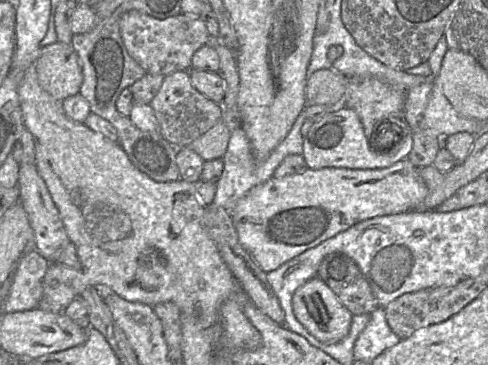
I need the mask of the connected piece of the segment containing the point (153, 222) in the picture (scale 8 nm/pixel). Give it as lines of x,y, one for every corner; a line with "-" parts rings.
35,64
26,69
18,86
18,97
24,126
34,139
35,165
82,264
81,270
59,263
49,264
43,277
42,296
51,305
50,310
64,312
86,286
104,285
131,302
152,307
161,302
173,302
182,317
191,320
201,331
218,324
221,305
241,287
203,226
204,207
199,201
198,183
181,179
156,182
140,172
132,165
119,142
66,116
62,101
40,86

